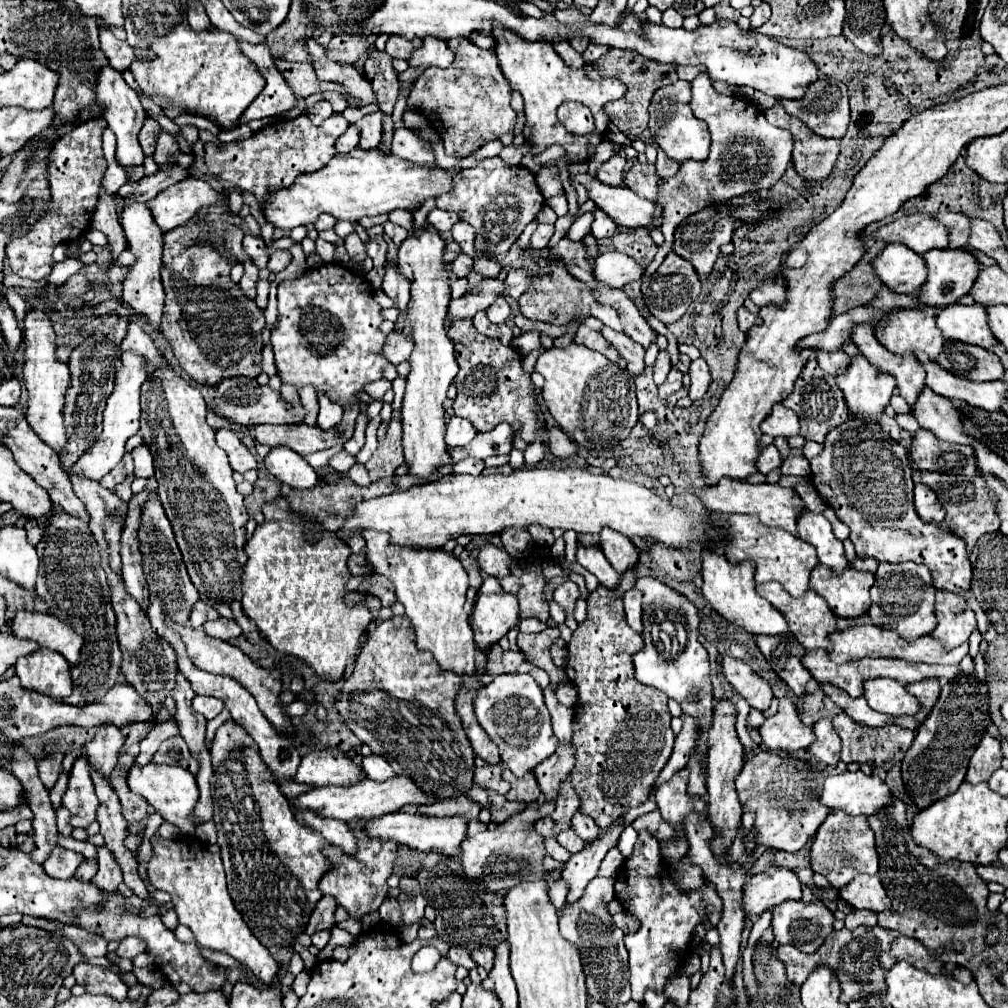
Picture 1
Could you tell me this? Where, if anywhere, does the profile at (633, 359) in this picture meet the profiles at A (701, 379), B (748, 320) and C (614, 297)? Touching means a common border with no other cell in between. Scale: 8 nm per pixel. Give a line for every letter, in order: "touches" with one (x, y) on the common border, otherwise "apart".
A: apart
B: apart
C: touches (635, 341)

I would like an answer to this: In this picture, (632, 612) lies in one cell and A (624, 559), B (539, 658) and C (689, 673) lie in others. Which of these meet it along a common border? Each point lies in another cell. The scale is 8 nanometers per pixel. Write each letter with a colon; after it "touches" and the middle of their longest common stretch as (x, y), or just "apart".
A: apart
B: apart
C: touches (641, 608)

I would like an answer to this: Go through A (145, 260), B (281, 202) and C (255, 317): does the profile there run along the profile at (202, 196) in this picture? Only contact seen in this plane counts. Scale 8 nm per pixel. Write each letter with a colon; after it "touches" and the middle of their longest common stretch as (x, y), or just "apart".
A: touches (153, 218)
B: apart
C: touches (173, 228)

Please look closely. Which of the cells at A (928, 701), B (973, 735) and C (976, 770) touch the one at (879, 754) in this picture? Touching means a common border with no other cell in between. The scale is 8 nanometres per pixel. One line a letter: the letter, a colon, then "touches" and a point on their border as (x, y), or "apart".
A: apart
B: touches (909, 747)
C: apart

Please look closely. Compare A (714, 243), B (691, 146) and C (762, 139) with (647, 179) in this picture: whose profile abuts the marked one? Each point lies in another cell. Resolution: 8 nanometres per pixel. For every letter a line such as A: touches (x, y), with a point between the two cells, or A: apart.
A: apart
B: apart
C: touches (656, 191)

